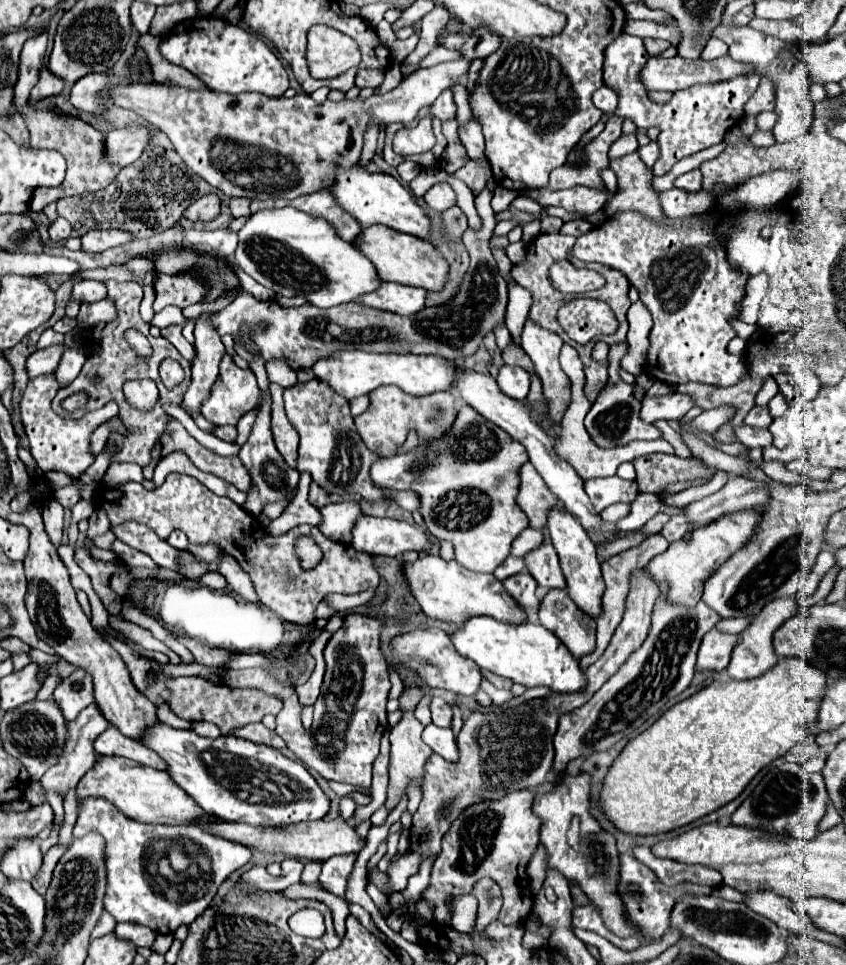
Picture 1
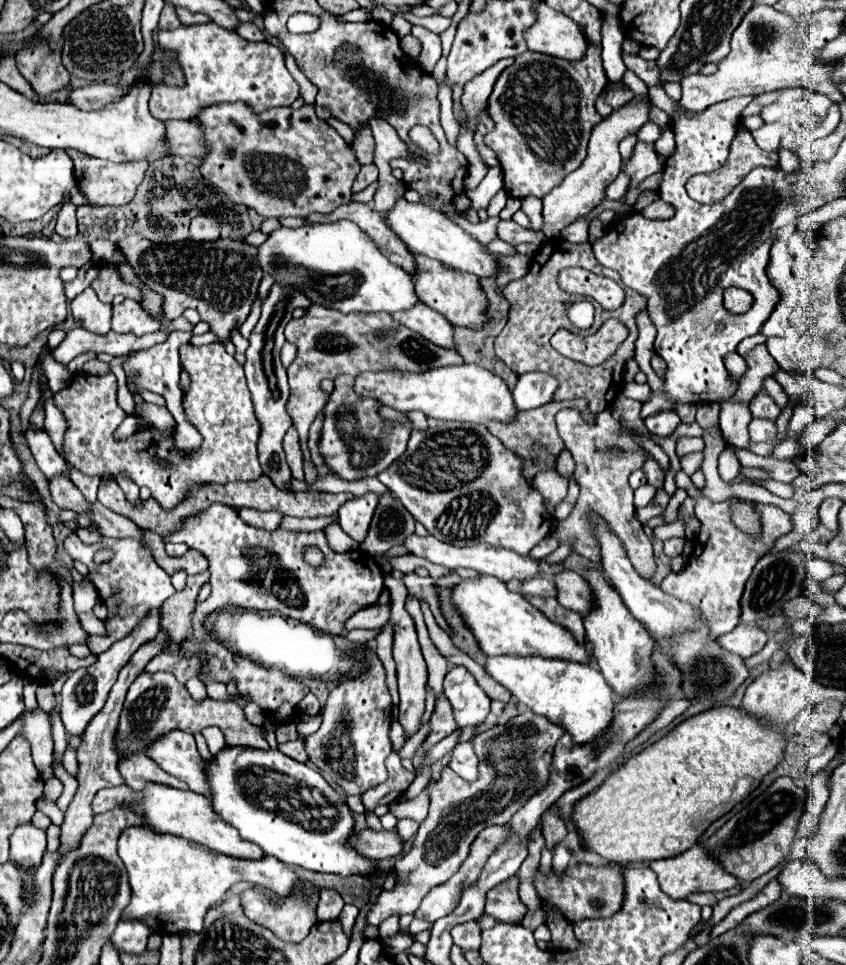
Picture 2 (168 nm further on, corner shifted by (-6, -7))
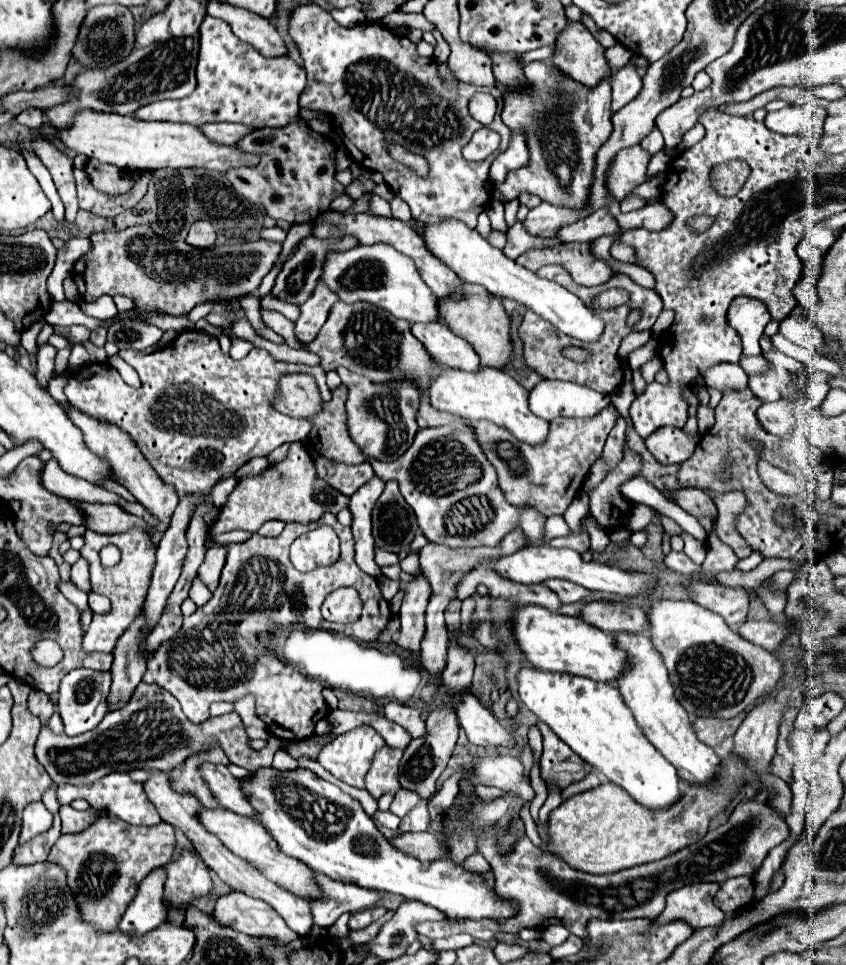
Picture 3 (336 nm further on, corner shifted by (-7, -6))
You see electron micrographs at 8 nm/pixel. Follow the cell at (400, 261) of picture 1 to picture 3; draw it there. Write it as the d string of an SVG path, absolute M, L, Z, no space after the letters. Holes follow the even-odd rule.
M474 285L474 290L467 290L460 300L439 299L441 320L461 338L465 338L481 358L483 366L501 368L511 358L511 342L509 342L509 318L505 308L497 296L489 296L482 286Z

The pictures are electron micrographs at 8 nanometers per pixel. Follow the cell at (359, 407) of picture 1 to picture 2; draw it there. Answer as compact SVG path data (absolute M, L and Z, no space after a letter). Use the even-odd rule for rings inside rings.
M382 405L382 407L379 409L379 413L383 418L390 419L392 421L397 421L403 424L412 424L411 420L405 413L402 414L401 412L387 405Z

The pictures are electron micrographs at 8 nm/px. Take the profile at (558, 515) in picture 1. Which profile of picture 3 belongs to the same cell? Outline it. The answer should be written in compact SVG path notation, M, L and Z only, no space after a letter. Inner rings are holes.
M615 632L615 644L627 654L627 668L615 680L625 704L633 712L639 728L647 736L649 742L677 768L679 778L691 784L707 784L715 772L721 758L713 752L713 748L705 746L695 738L695 732L689 722L689 714L681 708L679 700L673 694L673 686L669 680L669 672L661 654L653 648L653 642L645 634L633 632Z

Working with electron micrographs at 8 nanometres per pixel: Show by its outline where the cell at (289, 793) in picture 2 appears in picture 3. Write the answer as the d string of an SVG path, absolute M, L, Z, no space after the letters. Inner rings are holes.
M273 766L259 768L241 780L241 788L245 796L249 796L249 804L257 808L257 816L253 818L263 824L281 852L301 860L313 872L327 874L339 882L401 894L407 900L421 900L445 912L449 918L505 920L515 912L513 902L497 900L497 894L483 884L481 874L469 874L447 860L427 862L423 870L419 860L395 850L387 838L383 838L355 798L311 770L295 768L281 772Z

